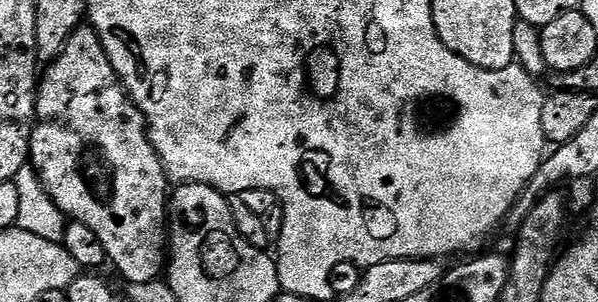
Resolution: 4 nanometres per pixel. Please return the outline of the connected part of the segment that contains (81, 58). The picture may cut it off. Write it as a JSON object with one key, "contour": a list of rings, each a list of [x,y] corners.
{"contour":[[[83,23],[66,41],[66,46],[60,51],[60,55],[45,66],[38,82],[38,98],[34,108],[36,118],[36,128],[30,137],[30,159],[37,173],[37,177],[42,182],[48,195],[54,200],[56,207],[65,214],[71,222],[79,221],[86,227],[90,227],[96,233],[96,238],[104,247],[109,264],[114,264],[122,272],[122,277],[126,283],[135,285],[136,283],[148,283],[157,281],[163,276],[168,265],[168,178],[166,168],[158,151],[150,142],[150,130],[146,128],[144,115],[136,107],[136,103],[131,99],[122,81],[118,77],[117,71],[112,67],[108,55],[104,51],[104,43],[98,37],[93,25]]]}

